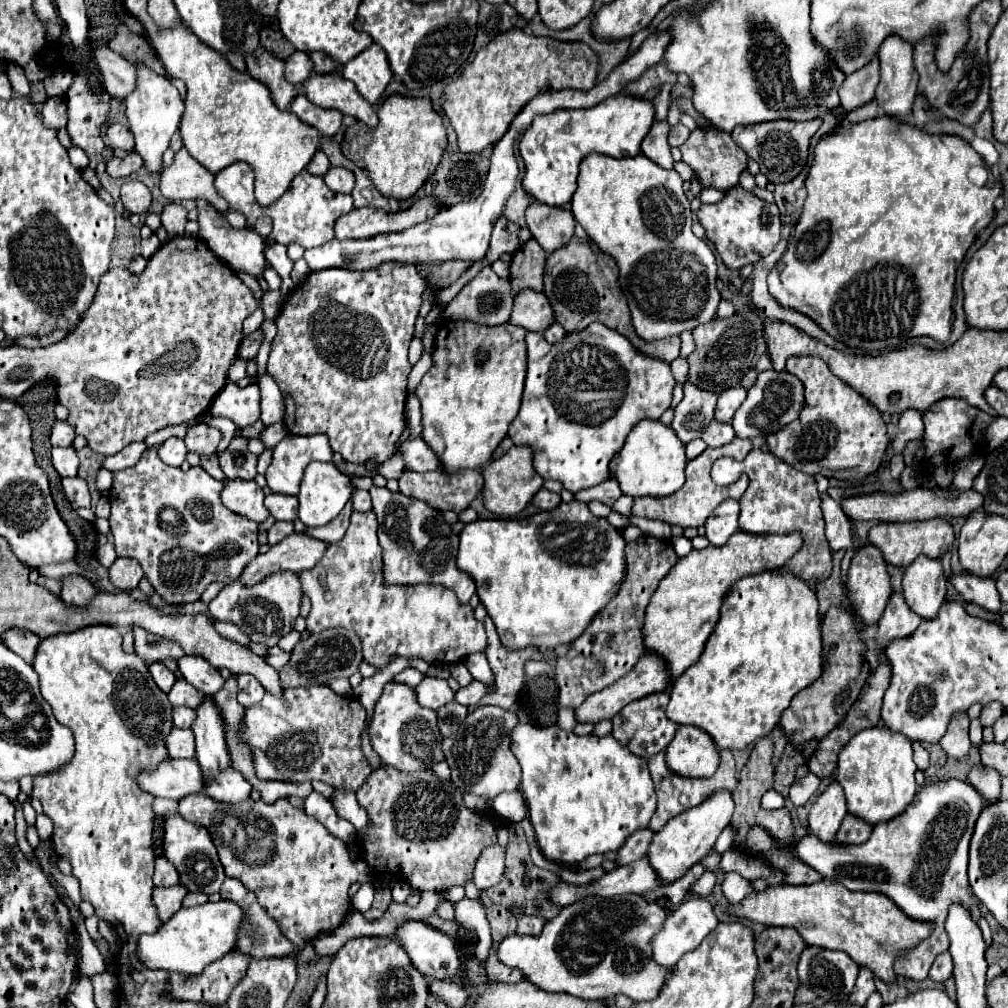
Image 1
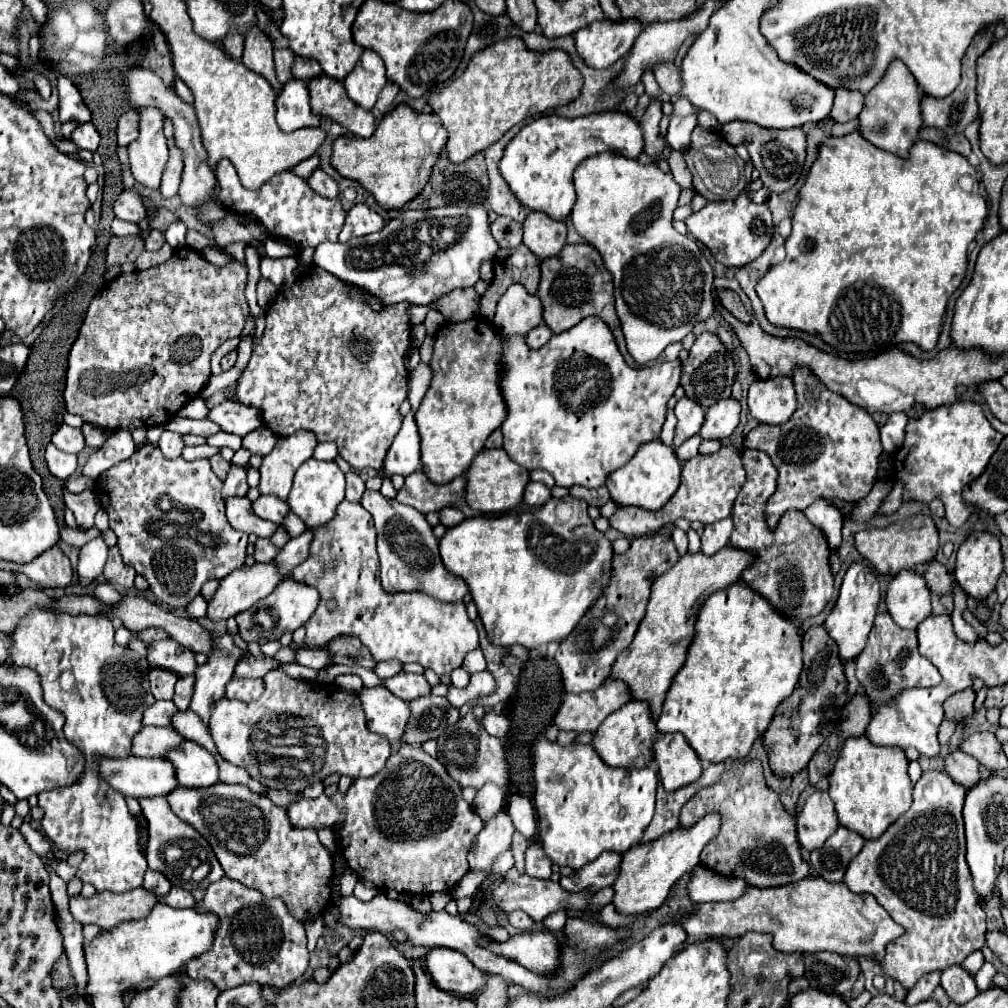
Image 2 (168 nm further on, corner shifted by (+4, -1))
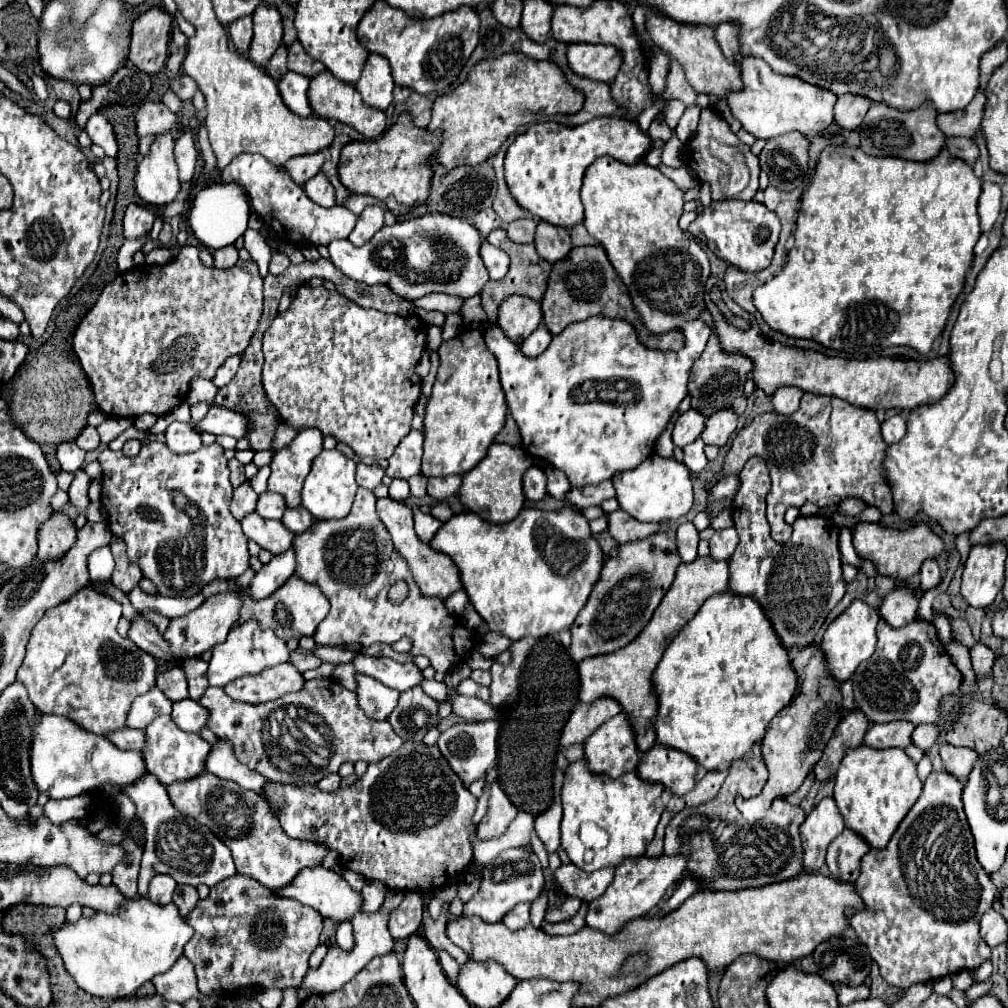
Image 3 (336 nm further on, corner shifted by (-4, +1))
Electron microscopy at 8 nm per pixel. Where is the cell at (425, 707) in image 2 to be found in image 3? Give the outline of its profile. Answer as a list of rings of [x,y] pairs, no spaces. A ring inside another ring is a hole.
[[[416,686],[400,694],[400,702],[388,722],[402,740],[420,742],[426,736],[426,730],[438,728],[442,720],[438,716],[438,702]]]

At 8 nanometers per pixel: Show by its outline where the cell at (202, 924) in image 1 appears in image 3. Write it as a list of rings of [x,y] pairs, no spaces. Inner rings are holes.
[[[134,898],[130,904],[124,904],[118,914],[104,914],[98,912],[94,918],[80,918],[78,922],[70,924],[64,922],[62,928],[54,930],[54,944],[64,960],[66,970],[72,974],[76,984],[92,996],[98,998],[126,998],[134,994],[144,982],[152,980],[156,974],[164,974],[174,962],[182,956],[184,944],[194,936],[192,926],[180,916],[178,906],[174,902],[160,906],[150,902],[148,898]]]

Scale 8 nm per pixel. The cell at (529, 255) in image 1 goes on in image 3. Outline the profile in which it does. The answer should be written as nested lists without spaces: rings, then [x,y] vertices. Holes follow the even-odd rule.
[[[502,228],[498,230],[492,230],[488,234],[488,242],[500,250],[504,250],[508,256],[510,256],[510,268],[508,268],[508,274],[504,276],[504,280],[490,280],[484,290],[482,290],[482,308],[484,312],[488,314],[488,322],[494,326],[496,320],[498,320],[498,308],[502,304],[504,298],[512,296],[512,294],[520,294],[520,296],[528,296],[532,300],[542,300],[544,296],[544,290],[546,290],[546,284],[548,284],[548,276],[550,276],[550,270],[552,270],[552,264],[550,262],[544,262],[538,254],[536,254],[536,248],[534,244],[516,244],[512,242],[506,232]]]

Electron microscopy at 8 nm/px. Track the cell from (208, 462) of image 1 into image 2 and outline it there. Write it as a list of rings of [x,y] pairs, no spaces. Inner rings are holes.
[[[220,454],[212,456],[210,460],[212,460],[212,470],[216,470],[216,476],[218,476],[220,480],[224,480],[224,478],[228,476],[228,468],[230,468],[230,462],[226,462],[226,460],[224,460]]]

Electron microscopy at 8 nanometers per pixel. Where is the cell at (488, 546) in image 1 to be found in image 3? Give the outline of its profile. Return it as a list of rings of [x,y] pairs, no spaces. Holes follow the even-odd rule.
[[[572,506],[554,512],[522,508],[514,520],[504,524],[484,522],[478,514],[462,512],[442,524],[430,544],[438,552],[448,554],[458,566],[464,590],[468,592],[476,612],[484,618],[488,630],[510,640],[520,640],[524,636],[546,638],[568,630],[578,612],[584,608],[606,562],[600,544],[590,532],[588,520],[580,510],[574,510]]]

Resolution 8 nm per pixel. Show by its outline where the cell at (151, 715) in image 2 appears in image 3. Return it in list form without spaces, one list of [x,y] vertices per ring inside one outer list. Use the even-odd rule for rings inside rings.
[[[158,688],[150,690],[148,694],[132,702],[132,710],[128,714],[128,728],[146,728],[154,718],[170,712],[172,712],[172,700],[164,698],[164,694]]]

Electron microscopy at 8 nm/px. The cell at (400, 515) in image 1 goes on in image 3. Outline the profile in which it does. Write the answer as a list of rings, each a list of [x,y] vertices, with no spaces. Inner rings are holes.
[[[378,498],[376,502],[376,510],[378,510],[378,516],[380,520],[384,522],[384,526],[388,528],[390,536],[392,536],[392,544],[396,548],[396,552],[406,560],[420,592],[424,596],[436,596],[436,598],[450,598],[456,590],[462,588],[462,582],[460,582],[460,572],[456,568],[456,564],[442,552],[434,550],[428,542],[422,542],[418,536],[416,536],[416,530],[414,530],[414,510],[402,502],[396,502],[392,498]]]

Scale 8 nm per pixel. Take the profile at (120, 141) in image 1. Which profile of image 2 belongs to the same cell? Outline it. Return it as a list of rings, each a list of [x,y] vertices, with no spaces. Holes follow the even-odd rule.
[[[128,110],[118,120],[118,146],[128,146],[138,136],[138,112]]]

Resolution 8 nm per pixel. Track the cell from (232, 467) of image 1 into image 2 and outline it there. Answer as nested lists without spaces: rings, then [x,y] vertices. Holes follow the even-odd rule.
[[[234,466],[228,472],[228,478],[224,480],[224,488],[222,488],[222,496],[224,498],[232,498],[232,496],[244,496],[248,490],[246,484],[246,468],[242,466]]]

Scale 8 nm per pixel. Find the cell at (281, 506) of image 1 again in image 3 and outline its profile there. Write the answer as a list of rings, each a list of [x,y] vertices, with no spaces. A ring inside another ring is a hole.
[[[264,492],[264,494],[258,498],[256,512],[258,512],[262,518],[280,520],[282,514],[284,514],[284,510],[286,510],[286,500],[284,500],[280,494]]]

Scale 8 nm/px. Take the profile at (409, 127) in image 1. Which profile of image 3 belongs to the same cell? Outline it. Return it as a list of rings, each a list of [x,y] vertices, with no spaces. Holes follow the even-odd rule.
[[[402,112],[400,118],[396,120],[396,124],[392,128],[388,128],[382,138],[378,140],[368,140],[368,142],[348,142],[342,152],[340,152],[340,162],[338,162],[338,174],[344,186],[348,186],[348,190],[358,192],[358,194],[370,194],[374,198],[380,198],[388,210],[392,214],[406,214],[410,212],[410,208],[420,206],[426,202],[428,194],[430,194],[430,186],[432,186],[432,158],[436,154],[436,150],[442,144],[442,130],[426,130],[426,128],[418,128],[412,122],[410,112]]]

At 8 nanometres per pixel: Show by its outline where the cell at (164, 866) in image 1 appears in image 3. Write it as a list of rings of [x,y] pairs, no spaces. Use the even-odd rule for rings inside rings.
[[[158,874],[158,876],[154,876],[152,882],[150,882],[148,898],[150,898],[152,902],[164,906],[164,904],[168,904],[168,902],[172,900],[172,894],[174,894],[176,886],[178,886],[178,884],[174,882],[172,876],[168,876],[168,874]]]

